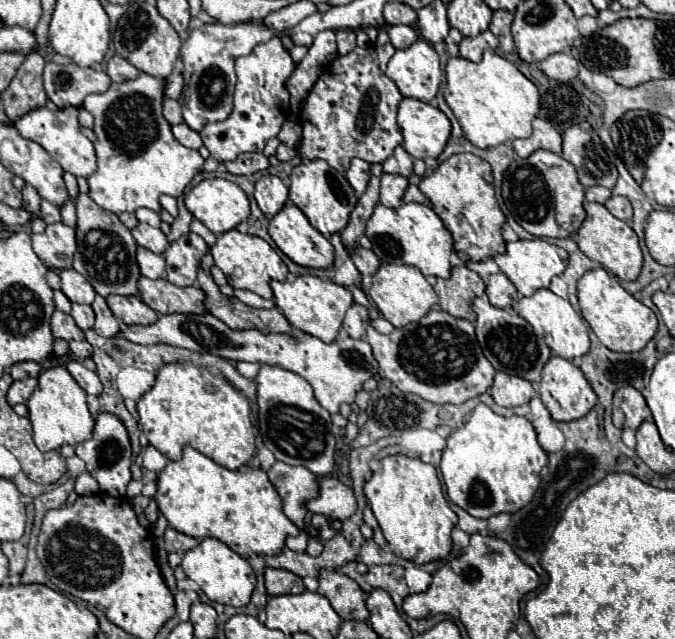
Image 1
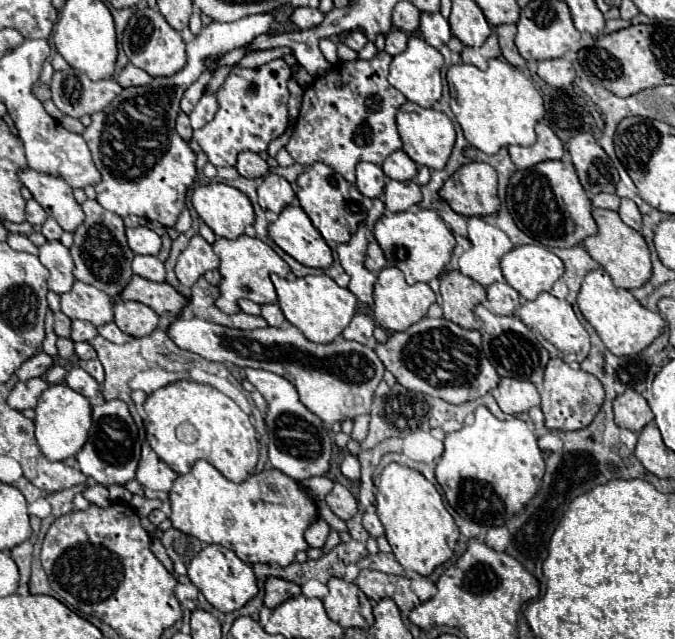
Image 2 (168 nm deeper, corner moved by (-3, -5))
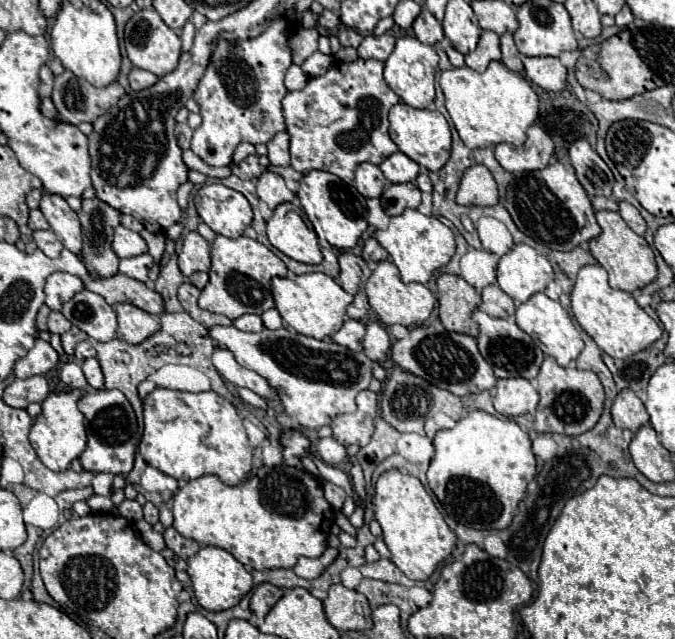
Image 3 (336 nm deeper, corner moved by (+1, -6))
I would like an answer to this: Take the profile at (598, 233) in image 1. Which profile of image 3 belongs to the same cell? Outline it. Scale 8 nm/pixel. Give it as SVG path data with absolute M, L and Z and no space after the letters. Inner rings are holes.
M608 210L596 212L596 220L602 228L602 234L588 242L590 244L590 254L608 272L610 286L618 288L618 290L634 292L634 290L644 288L646 284L654 282L656 276L658 276L658 268L656 268L654 252L648 246L648 242L642 236L630 232L628 224L622 220L622 216L618 212L608 212Z

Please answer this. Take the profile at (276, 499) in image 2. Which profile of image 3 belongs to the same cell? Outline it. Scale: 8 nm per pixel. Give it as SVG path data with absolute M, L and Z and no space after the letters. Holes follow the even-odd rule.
M262 466L250 480L238 486L226 486L216 476L202 476L188 480L180 486L178 494L172 498L174 528L196 540L202 546L218 546L228 550L236 560L240 560L250 570L270 570L270 568L294 568L300 556L318 558L328 548L326 538L334 522L334 510L324 498L322 484L306 470L294 466Z

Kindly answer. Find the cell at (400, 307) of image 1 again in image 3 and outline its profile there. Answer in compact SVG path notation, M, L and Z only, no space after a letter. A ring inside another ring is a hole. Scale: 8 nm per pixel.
M390 260L378 262L376 270L368 278L366 294L368 294L370 306L376 310L376 314L380 316L380 320L386 326L392 326L392 324L404 324L404 326L422 324L422 322L428 320L428 316L430 316L430 312L432 312L432 308L436 304L434 294L424 284L404 284L400 280L398 268Z

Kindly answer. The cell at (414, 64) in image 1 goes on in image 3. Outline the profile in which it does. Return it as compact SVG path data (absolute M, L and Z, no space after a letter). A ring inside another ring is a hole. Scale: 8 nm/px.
M402 36L402 38L396 40L396 46L394 46L392 54L388 56L388 60L384 64L384 80L402 98L404 104L408 104L412 108L428 108L432 104L432 100L434 100L436 66L438 66L438 54L436 54L436 50L432 46L422 44L414 36ZM414 62L422 62L424 64L424 76L422 78L414 78L410 74L410 66Z

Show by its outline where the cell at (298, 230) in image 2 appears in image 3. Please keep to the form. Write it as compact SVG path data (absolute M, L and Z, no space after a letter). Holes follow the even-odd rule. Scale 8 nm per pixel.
M284 202L274 208L274 216L266 224L268 240L274 248L282 254L306 262L306 264L320 264L322 252L316 238L316 232L306 224L306 214L300 206L292 202Z

